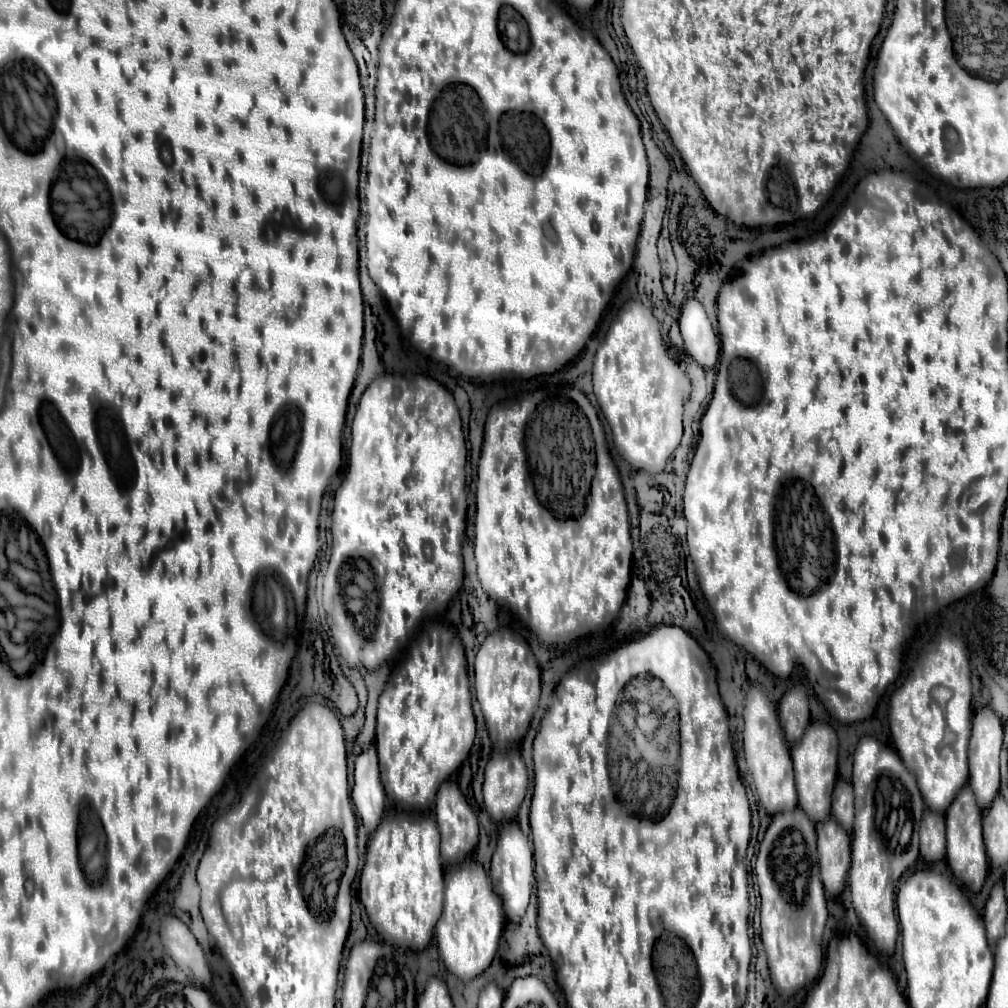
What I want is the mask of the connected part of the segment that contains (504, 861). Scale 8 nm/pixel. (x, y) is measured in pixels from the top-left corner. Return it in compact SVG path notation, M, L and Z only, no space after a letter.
M516 822L504 824L500 834L498 834L498 846L492 856L492 866L490 866L490 878L492 878L492 890L500 896L502 908L506 922L510 924L520 924L526 908L528 908L528 898L532 890L532 876L534 876L534 860L532 860L532 848L530 840L522 834Z

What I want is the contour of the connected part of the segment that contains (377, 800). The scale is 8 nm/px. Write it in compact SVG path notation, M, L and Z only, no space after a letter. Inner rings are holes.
M370 744L356 760L352 802L362 824L372 834L382 820L386 804L386 794L378 778L378 754L374 744Z

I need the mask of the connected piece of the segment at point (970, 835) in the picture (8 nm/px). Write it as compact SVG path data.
M964 786L958 792L958 798L954 798L950 810L946 812L946 838L948 838L948 866L956 880L960 880L970 892L978 894L984 880L986 880L986 850L982 846L982 812L978 810L978 804L974 802L974 794L968 786Z

